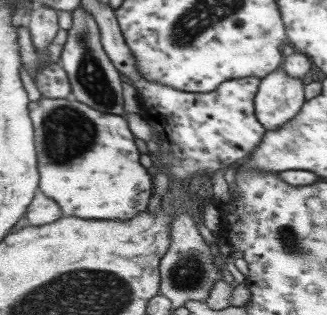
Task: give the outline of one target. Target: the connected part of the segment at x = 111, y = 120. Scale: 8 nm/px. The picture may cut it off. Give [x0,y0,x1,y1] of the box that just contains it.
[29,98,152,219]

